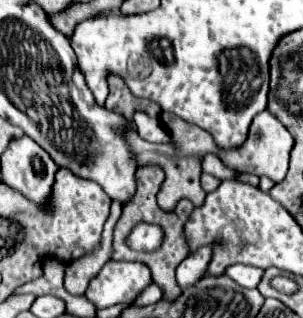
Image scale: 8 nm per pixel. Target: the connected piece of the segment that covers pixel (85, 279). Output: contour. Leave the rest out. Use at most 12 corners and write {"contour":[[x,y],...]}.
{"contour":[[112,202],[102,232],[102,248],[66,266],[64,286],[84,294],[92,276],[112,258],[112,230],[122,206]]}

